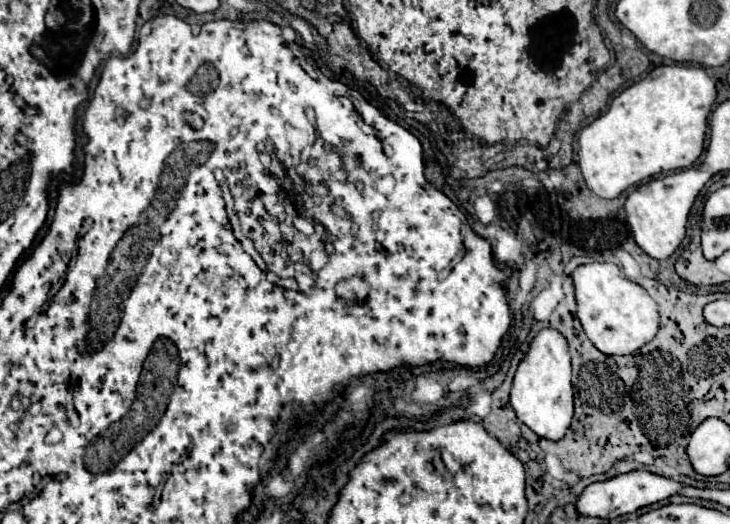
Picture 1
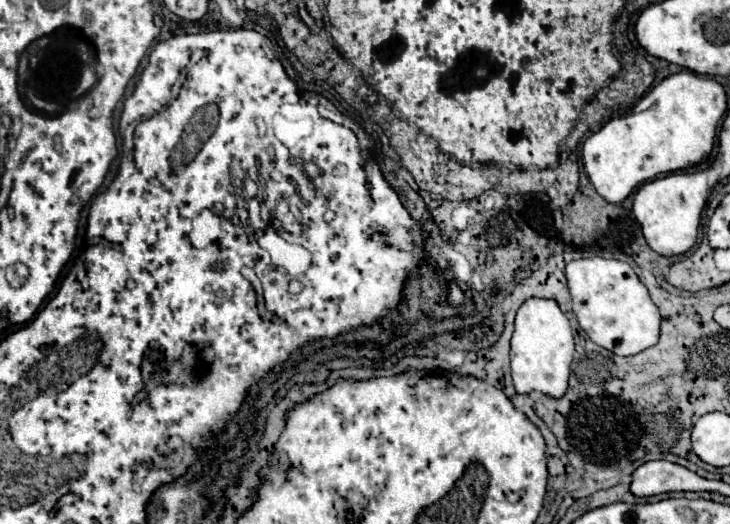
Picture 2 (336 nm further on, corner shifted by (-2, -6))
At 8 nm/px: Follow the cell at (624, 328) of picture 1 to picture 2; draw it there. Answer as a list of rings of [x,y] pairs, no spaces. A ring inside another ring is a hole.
[[[602,257],[570,261],[566,265],[566,279],[574,301],[574,313],[590,341],[614,355],[636,355],[658,343],[658,307],[628,263]]]

